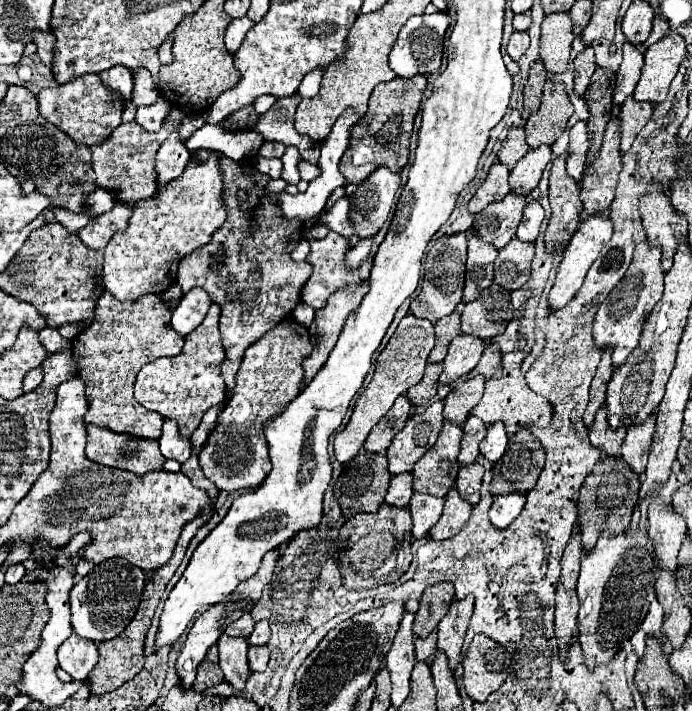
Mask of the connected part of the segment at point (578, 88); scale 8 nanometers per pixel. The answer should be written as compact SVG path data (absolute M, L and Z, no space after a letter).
M587 47L585 51L581 51L575 57L575 95L585 93L587 85L589 85L589 79L591 79L595 69L597 69L595 51L593 51L593 47Z

